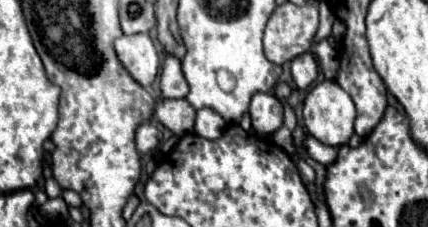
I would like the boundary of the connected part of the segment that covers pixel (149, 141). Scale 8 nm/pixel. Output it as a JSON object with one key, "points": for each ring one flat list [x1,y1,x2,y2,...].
{"points":[[145,122,145,124,139,124,137,130,135,130,135,146,141,154,147,154,149,150,157,148,159,144,159,130,151,124,151,122]]}

